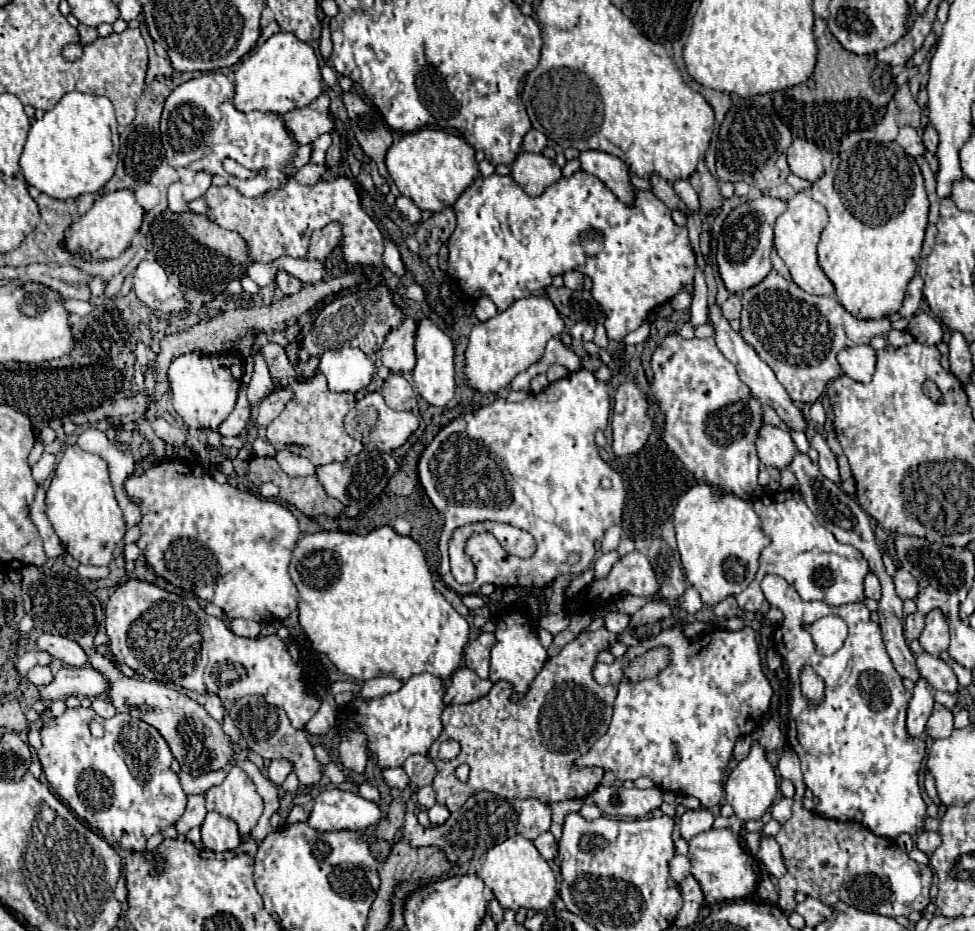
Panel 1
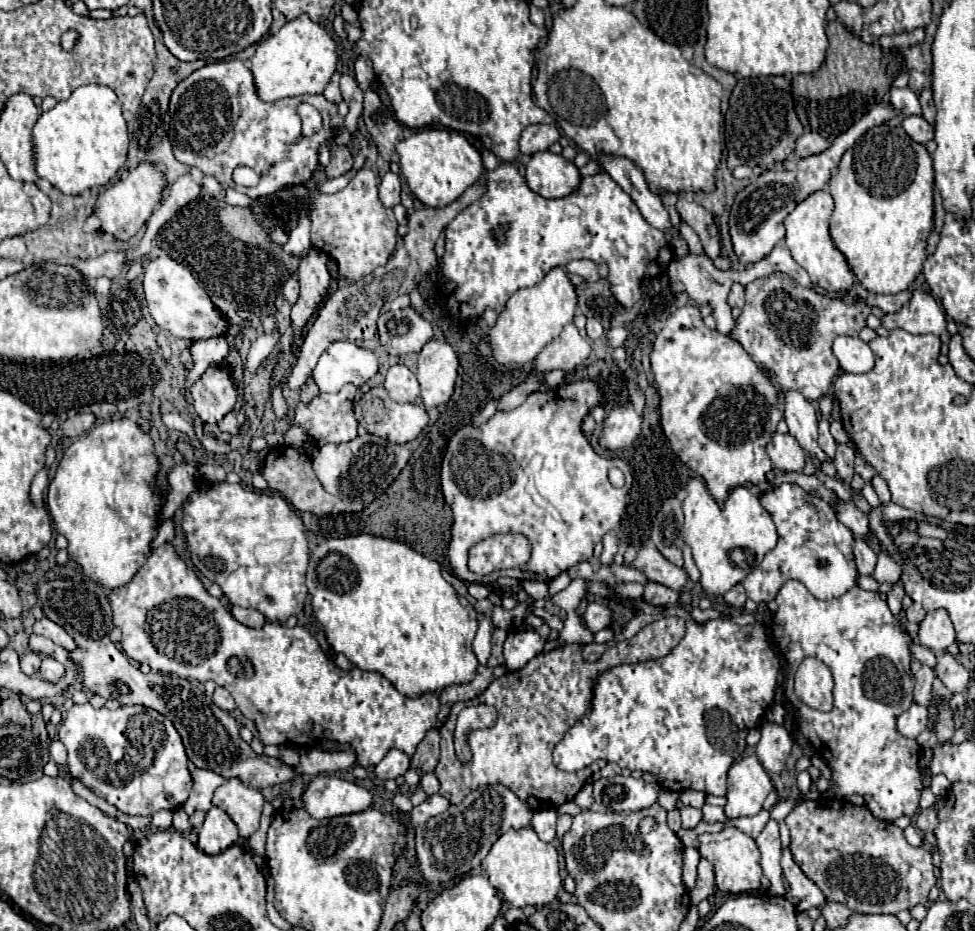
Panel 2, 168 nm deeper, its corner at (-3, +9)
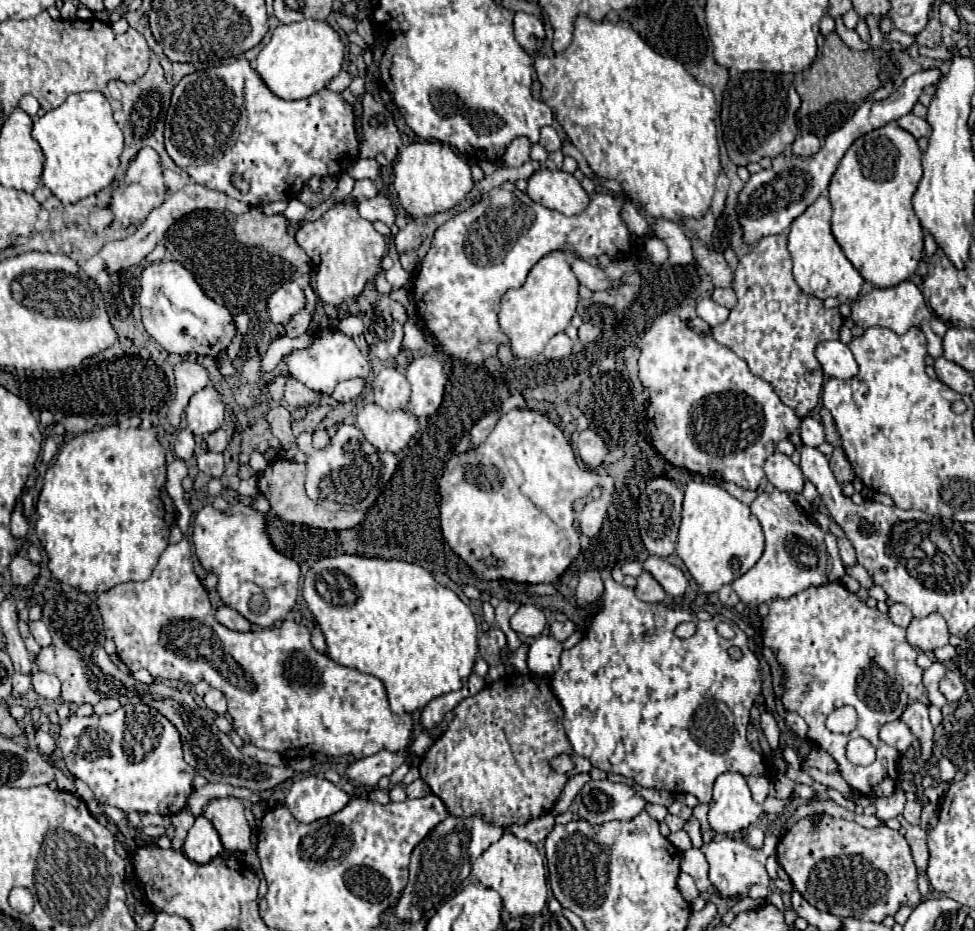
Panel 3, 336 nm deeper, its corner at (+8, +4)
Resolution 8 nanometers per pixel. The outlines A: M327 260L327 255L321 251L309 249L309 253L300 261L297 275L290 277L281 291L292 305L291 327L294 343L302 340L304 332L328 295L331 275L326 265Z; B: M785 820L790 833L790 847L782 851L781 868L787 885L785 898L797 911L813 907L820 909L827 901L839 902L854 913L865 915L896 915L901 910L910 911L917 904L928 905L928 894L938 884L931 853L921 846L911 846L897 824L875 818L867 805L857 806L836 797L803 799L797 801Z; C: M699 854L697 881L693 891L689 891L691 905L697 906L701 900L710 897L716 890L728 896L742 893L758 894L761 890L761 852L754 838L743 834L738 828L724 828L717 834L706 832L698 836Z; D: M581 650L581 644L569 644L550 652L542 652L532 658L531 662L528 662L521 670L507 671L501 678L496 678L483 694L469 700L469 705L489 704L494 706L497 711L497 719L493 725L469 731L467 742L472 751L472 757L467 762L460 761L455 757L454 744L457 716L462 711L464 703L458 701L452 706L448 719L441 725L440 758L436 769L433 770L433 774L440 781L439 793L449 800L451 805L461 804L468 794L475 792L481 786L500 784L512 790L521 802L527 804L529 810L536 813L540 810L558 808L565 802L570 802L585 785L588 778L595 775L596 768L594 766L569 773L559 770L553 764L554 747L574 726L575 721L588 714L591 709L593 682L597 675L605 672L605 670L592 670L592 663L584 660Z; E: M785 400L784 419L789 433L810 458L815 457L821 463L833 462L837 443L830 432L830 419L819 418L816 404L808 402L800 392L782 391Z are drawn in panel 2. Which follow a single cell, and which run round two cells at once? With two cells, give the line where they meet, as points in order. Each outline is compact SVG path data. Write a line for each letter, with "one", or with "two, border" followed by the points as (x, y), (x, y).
A: two, border (296, 275), (299, 284), (299, 294), (298, 299), (292, 305)
B: two, border (789, 848), (793, 861), (827, 900)
C: two, border (701, 857), (705, 857), (712, 865), (716, 889)
D: one
E: two, border (819, 418), (817, 421), (818, 445), (832, 459)

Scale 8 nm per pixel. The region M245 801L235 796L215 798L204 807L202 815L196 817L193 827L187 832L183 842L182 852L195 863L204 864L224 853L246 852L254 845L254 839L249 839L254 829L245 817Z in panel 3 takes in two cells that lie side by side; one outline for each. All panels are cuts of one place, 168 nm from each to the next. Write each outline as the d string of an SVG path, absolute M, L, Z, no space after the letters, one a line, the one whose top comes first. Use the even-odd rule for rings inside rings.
M235 796L215 798L204 807L205 818L213 823L226 853L246 852L254 845L249 839L254 829L245 817L245 801Z
M204 815L196 817L193 827L187 832L182 852L195 863L204 864L215 857L226 853L221 838L213 823Z

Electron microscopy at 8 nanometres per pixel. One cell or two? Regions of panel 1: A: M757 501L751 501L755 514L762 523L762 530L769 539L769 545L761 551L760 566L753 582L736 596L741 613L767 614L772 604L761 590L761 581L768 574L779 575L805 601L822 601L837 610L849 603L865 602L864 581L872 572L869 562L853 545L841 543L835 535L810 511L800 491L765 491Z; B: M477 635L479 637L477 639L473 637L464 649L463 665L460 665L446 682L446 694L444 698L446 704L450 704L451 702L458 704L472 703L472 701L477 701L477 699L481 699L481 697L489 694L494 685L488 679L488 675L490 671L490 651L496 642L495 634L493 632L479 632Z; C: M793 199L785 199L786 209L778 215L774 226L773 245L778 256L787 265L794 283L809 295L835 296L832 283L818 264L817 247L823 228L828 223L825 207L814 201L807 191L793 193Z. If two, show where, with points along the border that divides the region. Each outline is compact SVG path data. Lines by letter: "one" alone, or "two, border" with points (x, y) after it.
A: one
B: two, border (463, 665), (473, 670), (482, 678), (487, 678)
C: one

